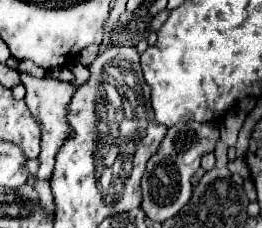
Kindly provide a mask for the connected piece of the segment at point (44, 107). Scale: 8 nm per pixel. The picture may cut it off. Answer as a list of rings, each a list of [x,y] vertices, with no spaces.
[[[73,62],[73,76],[75,80],[73,82],[61,82],[61,80],[53,80],[53,78],[33,78],[33,76],[27,76],[27,74],[21,74],[21,82],[25,84],[27,88],[27,94],[25,94],[25,102],[27,102],[27,108],[31,110],[33,118],[39,122],[41,126],[41,154],[39,154],[39,170],[37,170],[37,180],[51,180],[51,174],[53,174],[53,164],[55,164],[55,156],[59,152],[59,148],[65,144],[65,140],[69,138],[71,134],[71,124],[67,120],[67,108],[69,108],[69,102],[75,94],[75,90],[85,84],[89,80],[89,68],[83,66],[81,62]]]

